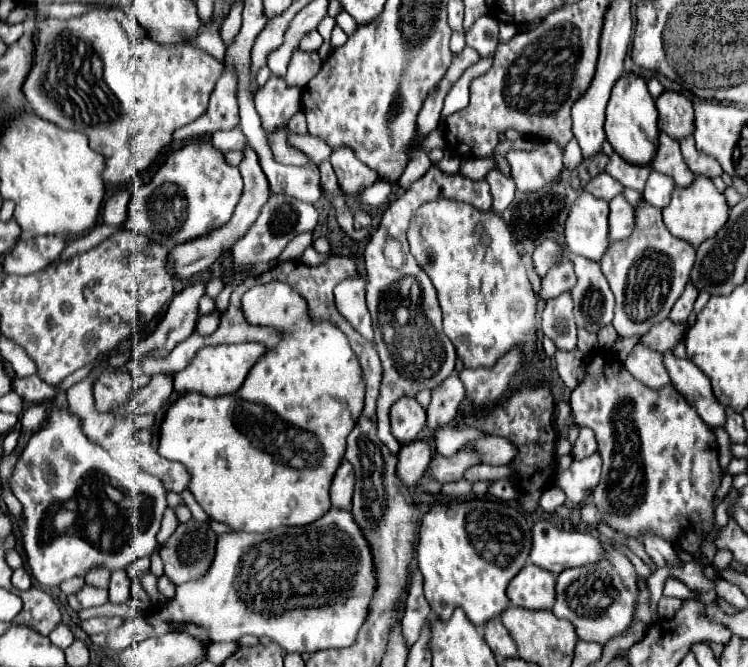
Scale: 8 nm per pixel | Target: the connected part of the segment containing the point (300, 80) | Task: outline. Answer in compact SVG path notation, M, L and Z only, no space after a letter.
M296 49L288 63L288 73L286 73L284 81L290 87L304 89L306 83L320 71L320 65L322 65L322 61L318 59L318 53L306 53L306 51Z

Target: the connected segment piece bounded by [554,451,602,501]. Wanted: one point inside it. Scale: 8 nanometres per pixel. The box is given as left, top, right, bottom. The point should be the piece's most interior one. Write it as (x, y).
(584, 474)

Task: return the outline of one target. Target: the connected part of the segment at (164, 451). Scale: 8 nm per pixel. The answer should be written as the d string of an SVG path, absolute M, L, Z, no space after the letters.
M266 283L266 285L258 285L252 287L244 297L242 297L242 311L246 321L256 323L256 325L268 325L268 327L276 327L284 333L282 341L278 347L266 351L266 355L258 361L258 365L252 367L250 375L246 377L246 383L232 395L220 395L218 399L210 399L198 393L186 393L182 395L166 413L162 425L160 425L160 445L158 445L158 453L166 459L172 461L180 461L186 471L190 473L190 485L188 489L192 491L192 495L196 497L198 505L204 509L204 513L210 519L216 519L220 523L226 523L232 531L256 531L256 533L266 533L272 531L276 527L282 525L310 525L314 521L318 521L322 515L326 515L326 511L330 511L330 479L338 467L338 463L344 457L346 451L346 437L350 433L350 429L354 427L360 409L364 405L364 381L360 375L360 367L356 361L356 355L352 353L346 335L342 335L342 331L338 331L338 327L330 325L330 323L312 323L306 317L306 301L292 291L286 283Z

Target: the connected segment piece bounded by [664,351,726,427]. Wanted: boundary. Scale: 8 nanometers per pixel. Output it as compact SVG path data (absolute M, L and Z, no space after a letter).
M672 351L664 353L664 357L674 387L678 387L678 391L690 399L704 423L710 427L722 427L726 423L726 409L714 399L710 391L710 379L702 375L702 369L690 363L690 359L676 359Z

